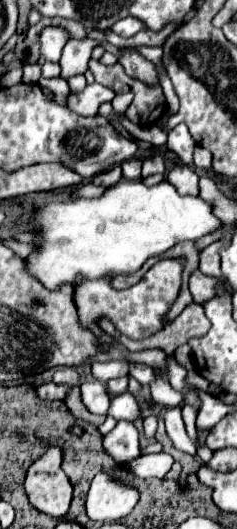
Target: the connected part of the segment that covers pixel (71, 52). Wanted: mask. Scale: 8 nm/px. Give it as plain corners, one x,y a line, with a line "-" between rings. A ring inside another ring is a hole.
89,37
87,39
71,39
59,59
61,77
67,79
71,75
84,74
88,70
87,63
95,45
99,45
99,41
89,39
-
79,65
83,65
83,67
79,67

